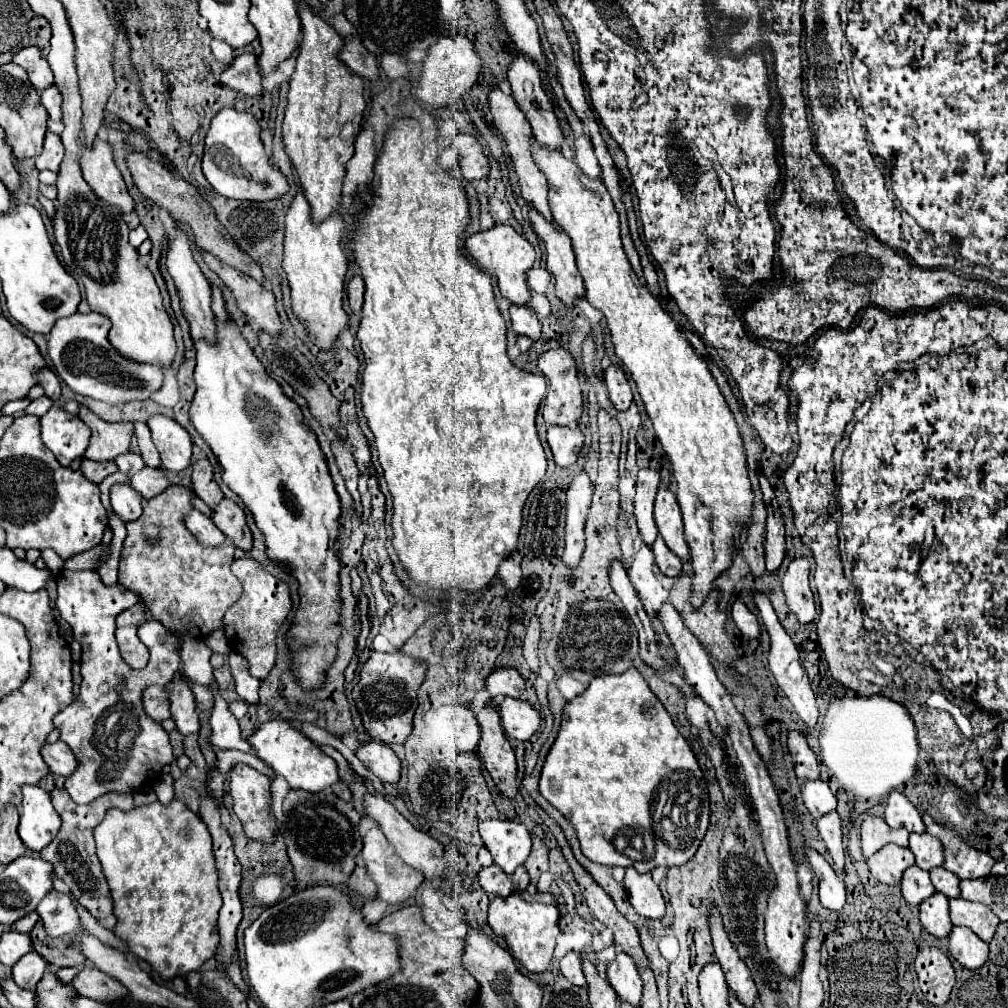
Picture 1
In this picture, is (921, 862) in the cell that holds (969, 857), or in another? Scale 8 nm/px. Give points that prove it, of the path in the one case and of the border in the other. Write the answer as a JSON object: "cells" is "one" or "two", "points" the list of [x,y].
{"cells":"two","points":[[925,831],[928,834],[931,834],[932,836],[938,838],[938,840],[940,840],[940,842],[942,843],[944,853],[943,866]]}

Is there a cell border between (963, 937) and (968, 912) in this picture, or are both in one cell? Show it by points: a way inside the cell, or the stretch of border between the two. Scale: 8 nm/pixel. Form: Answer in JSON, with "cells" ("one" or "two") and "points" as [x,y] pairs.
{"cells":"two","points":[[953,926],[970,928],[972,932],[976,933],[978,938],[989,943]]}

